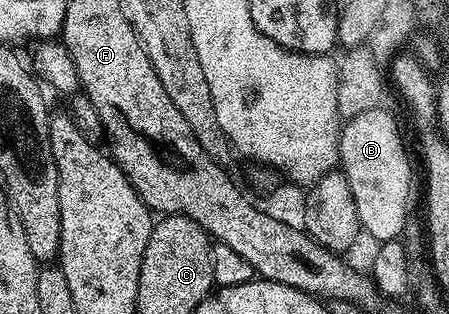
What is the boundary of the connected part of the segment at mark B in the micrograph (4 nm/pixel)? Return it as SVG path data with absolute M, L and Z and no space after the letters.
M382 110L365 111L345 120L338 136L340 170L352 189L361 230L379 241L403 234L406 210L410 207L410 159L397 121Z

